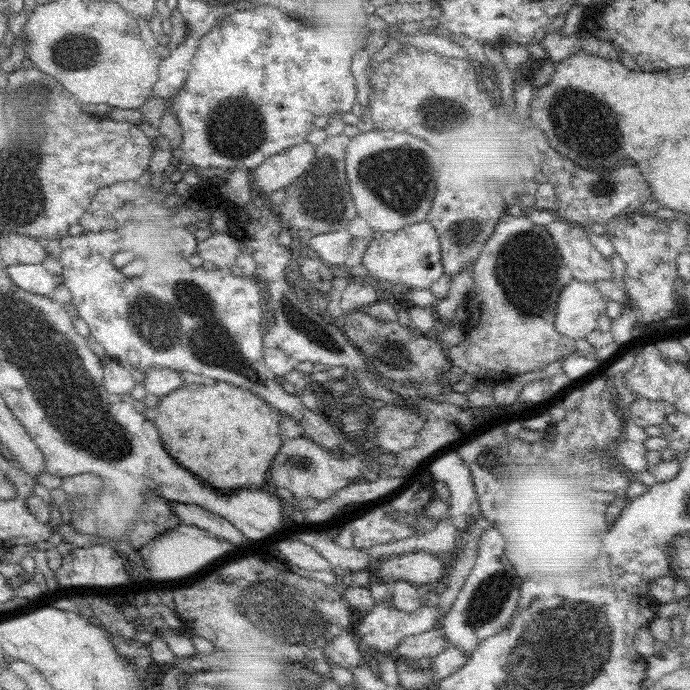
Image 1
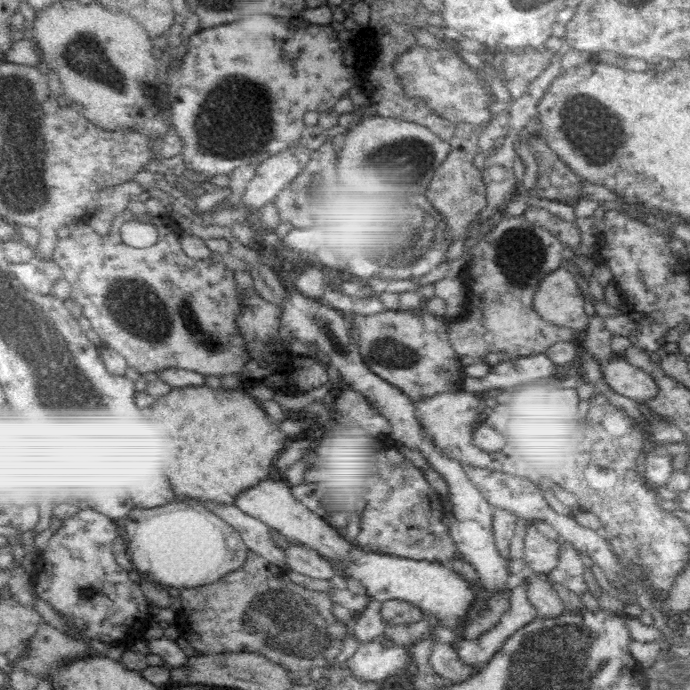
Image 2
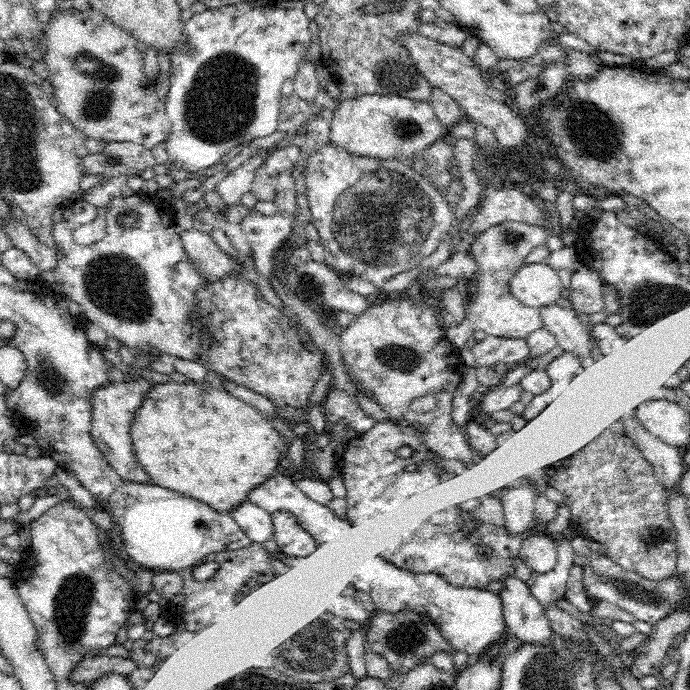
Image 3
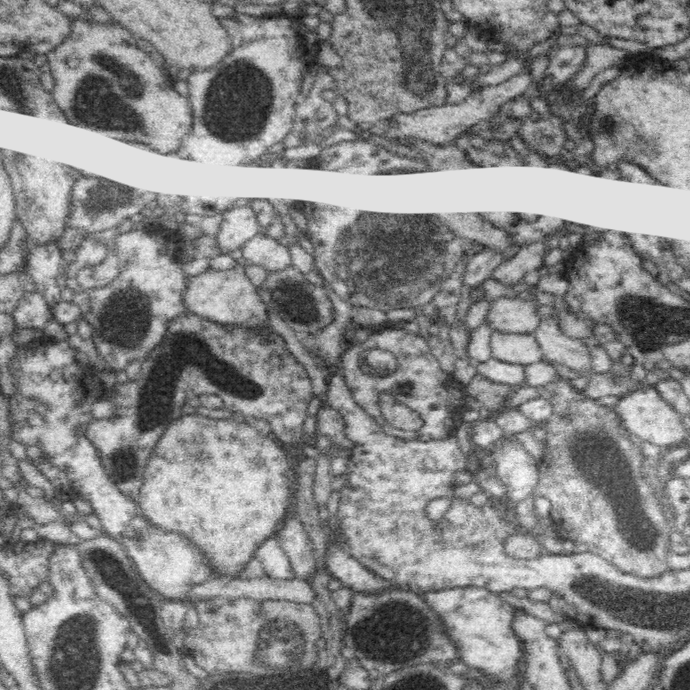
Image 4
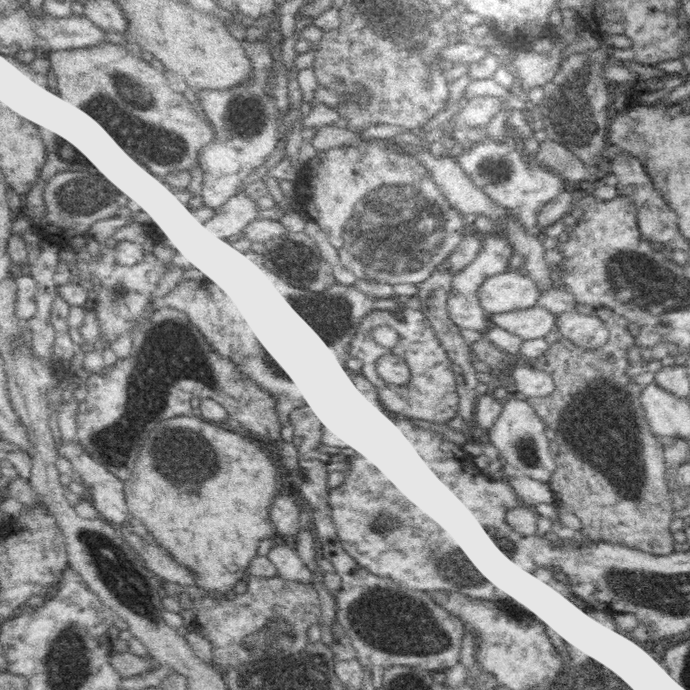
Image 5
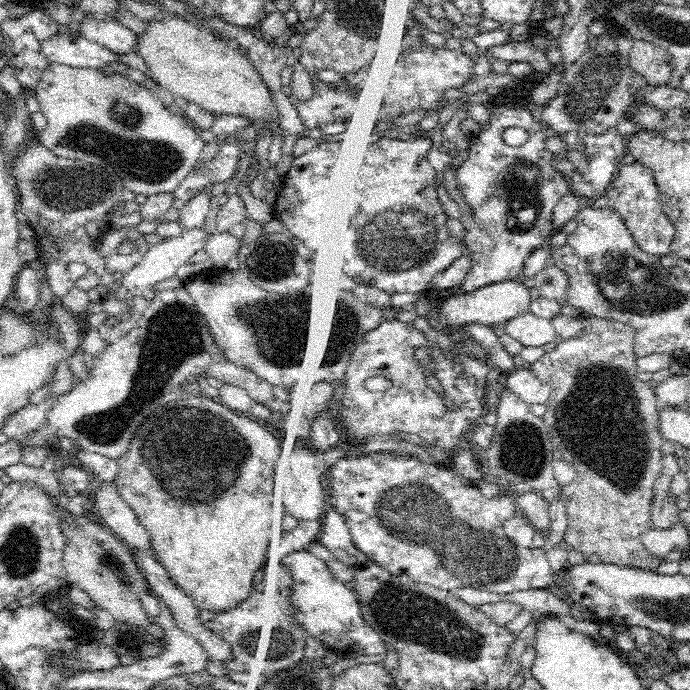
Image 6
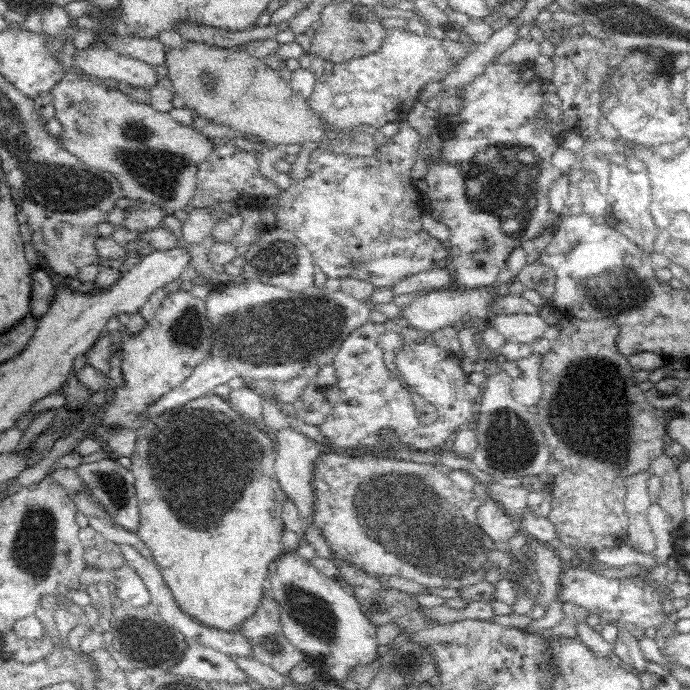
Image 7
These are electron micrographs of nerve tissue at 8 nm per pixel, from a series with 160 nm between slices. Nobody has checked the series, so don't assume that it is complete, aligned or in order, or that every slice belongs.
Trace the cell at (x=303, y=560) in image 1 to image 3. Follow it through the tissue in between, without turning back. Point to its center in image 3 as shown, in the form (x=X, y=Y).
(x=292, y=539)

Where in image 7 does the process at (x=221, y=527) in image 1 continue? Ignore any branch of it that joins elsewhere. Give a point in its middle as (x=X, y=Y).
(x=324, y=622)

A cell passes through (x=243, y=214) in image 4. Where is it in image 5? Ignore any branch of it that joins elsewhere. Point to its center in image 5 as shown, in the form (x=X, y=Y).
(x=231, y=219)

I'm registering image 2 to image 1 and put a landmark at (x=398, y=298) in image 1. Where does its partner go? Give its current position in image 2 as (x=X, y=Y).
(x=394, y=288)

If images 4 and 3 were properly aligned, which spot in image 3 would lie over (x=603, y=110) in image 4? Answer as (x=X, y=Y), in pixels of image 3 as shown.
(x=595, y=124)

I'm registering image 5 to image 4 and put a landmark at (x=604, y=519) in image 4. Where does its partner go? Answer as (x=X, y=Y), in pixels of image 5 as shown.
(x=613, y=501)

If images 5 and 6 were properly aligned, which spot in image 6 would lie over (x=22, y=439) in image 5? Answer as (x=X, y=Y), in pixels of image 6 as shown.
(x=13, y=428)

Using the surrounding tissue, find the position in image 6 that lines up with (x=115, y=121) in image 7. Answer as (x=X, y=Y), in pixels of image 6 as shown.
(x=107, y=119)

